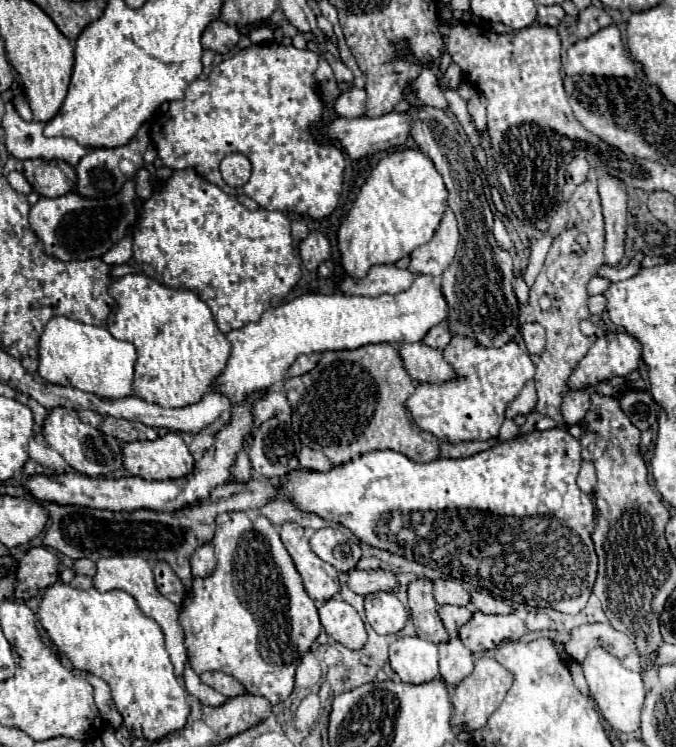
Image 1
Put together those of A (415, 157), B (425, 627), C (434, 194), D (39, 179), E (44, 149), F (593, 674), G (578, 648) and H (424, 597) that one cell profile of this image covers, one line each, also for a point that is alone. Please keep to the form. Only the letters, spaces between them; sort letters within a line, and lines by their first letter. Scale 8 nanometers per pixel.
A C
B H
D
E
F
G

